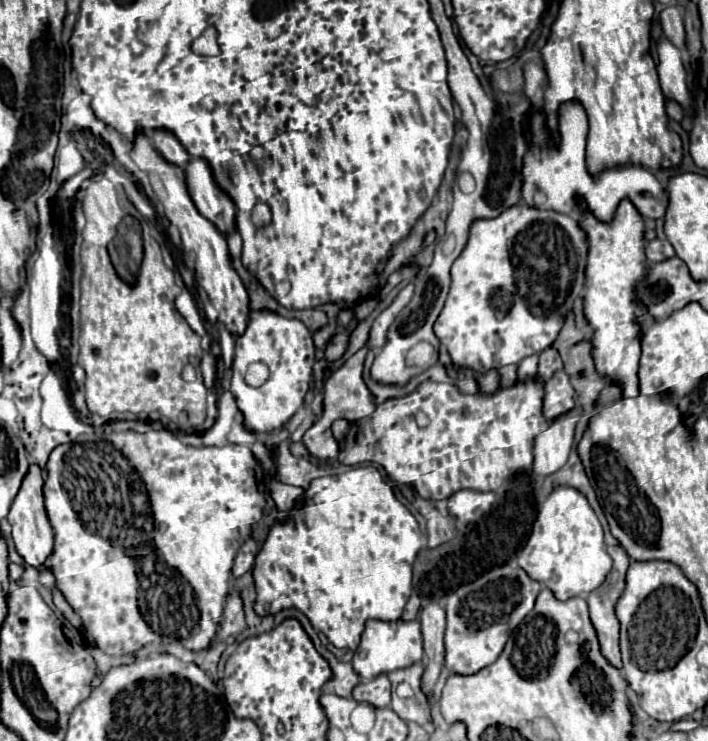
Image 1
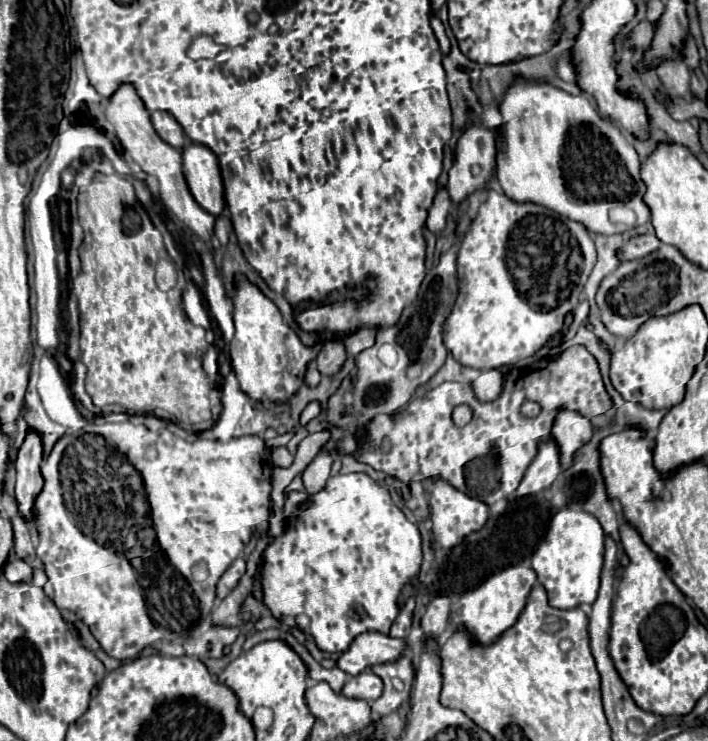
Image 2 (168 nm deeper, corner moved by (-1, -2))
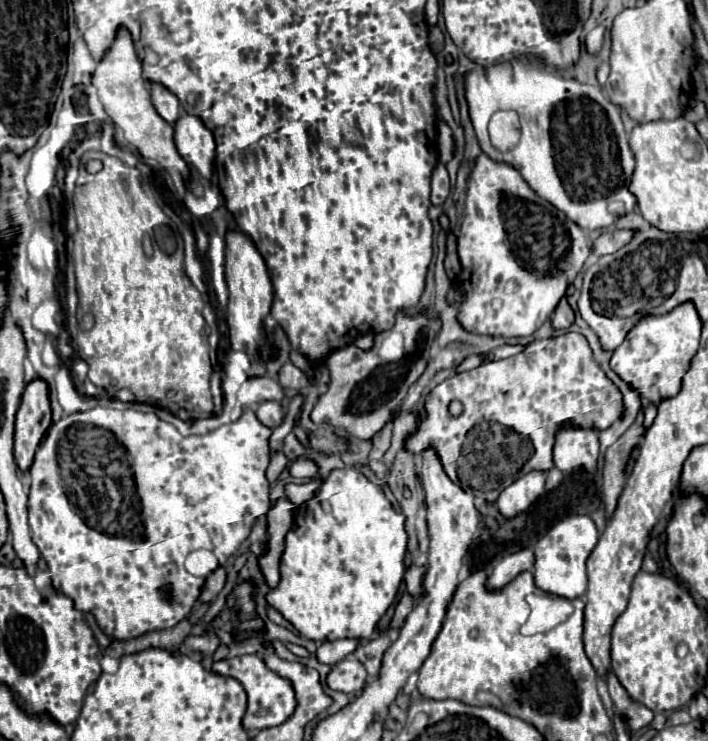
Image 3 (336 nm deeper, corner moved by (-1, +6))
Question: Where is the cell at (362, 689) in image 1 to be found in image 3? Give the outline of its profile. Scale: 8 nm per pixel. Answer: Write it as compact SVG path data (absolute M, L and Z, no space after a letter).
M343 658L339 664L335 664L327 676L327 686L331 690L339 690L345 694L359 692L365 686L367 672L363 664L355 658Z

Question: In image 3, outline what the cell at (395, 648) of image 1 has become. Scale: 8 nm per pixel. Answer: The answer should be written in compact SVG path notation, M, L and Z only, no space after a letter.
M333 640L333 642L323 642L317 646L317 660L321 664L337 664L339 660L343 660L345 656L349 656L355 648L357 648L357 640Z

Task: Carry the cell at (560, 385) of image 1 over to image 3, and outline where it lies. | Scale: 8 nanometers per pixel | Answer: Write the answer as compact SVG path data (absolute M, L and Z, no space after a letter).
M569 426L559 430L553 460L561 472L573 470L595 472L597 458L599 458L599 438L595 430L575 430Z

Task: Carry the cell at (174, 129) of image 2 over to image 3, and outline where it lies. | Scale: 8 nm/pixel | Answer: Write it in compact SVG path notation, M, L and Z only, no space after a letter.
M151 82L151 100L153 100L153 106L157 108L159 116L165 118L169 124L173 124L177 118L179 118L179 100L173 92L169 92L163 84L157 84L157 82Z

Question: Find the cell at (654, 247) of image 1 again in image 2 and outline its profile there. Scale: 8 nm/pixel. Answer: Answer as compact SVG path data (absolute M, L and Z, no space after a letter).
M643 234L643 236L635 236L631 238L623 250L621 250L621 260L637 260L643 256L649 256L651 252L655 252L655 248L659 248L661 242L655 234Z

